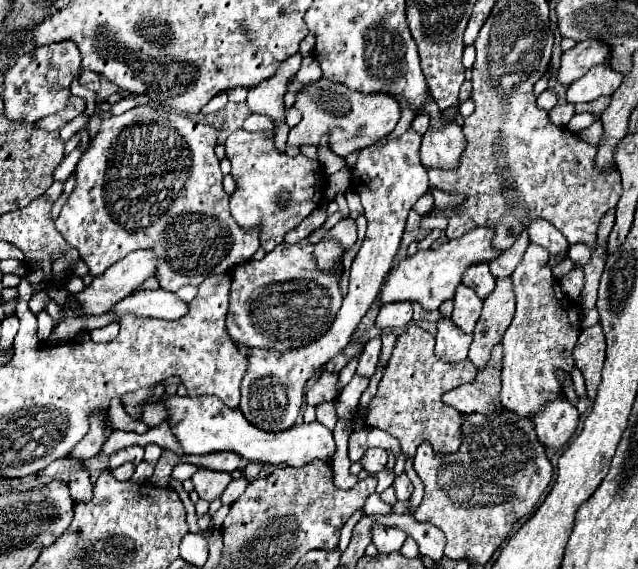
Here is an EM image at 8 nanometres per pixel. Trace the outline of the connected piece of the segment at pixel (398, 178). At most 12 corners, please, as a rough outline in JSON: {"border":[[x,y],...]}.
{"border":[[410,128],[352,170],[368,230],[330,330],[306,348],[248,350],[240,410],[294,426],[306,382],[346,348],[430,188]]}

